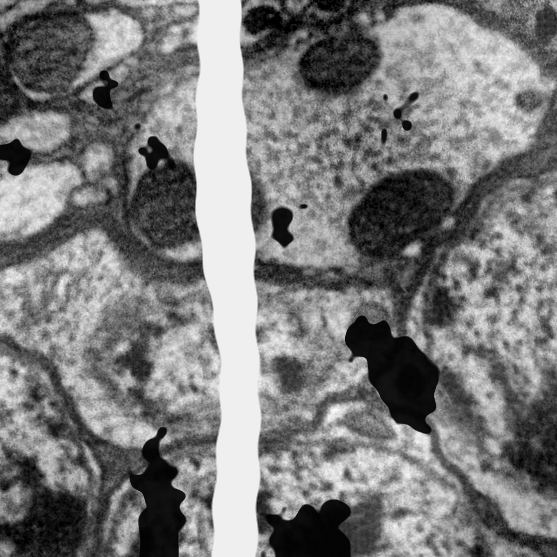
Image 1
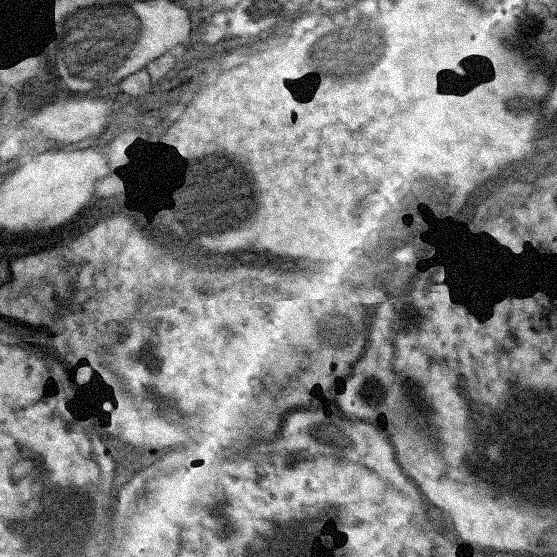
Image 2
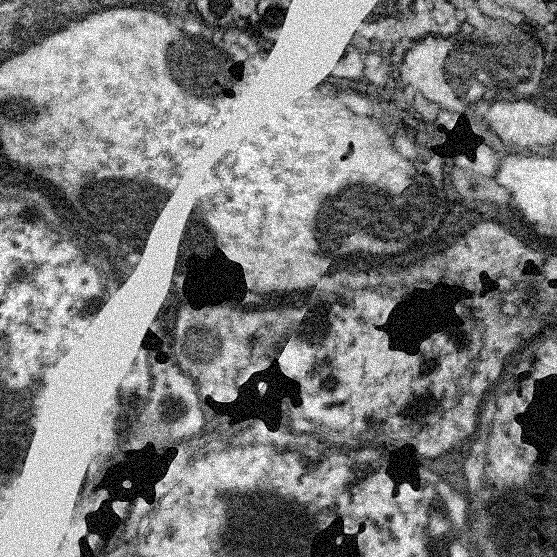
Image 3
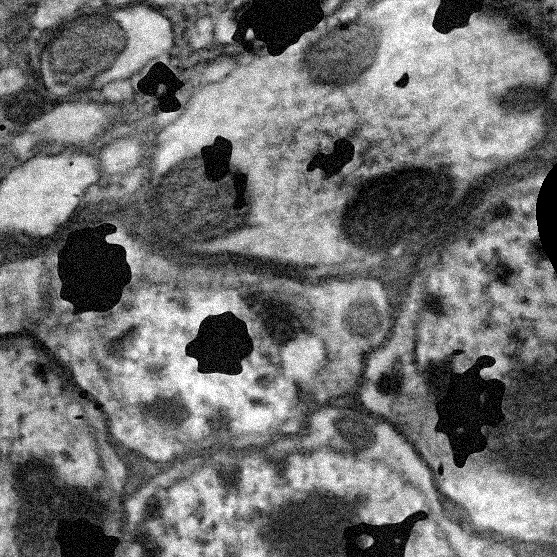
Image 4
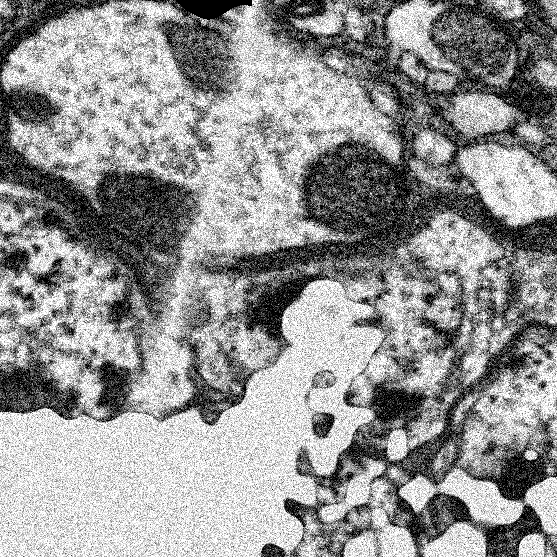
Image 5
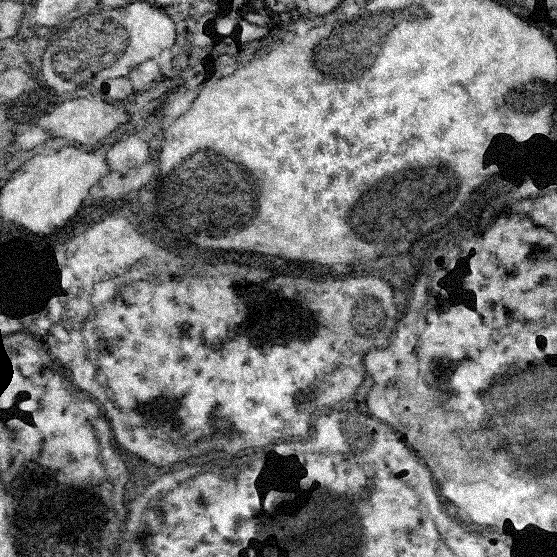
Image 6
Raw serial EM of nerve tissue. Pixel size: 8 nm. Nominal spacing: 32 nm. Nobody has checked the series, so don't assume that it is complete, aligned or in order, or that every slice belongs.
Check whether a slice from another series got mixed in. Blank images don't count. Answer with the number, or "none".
none

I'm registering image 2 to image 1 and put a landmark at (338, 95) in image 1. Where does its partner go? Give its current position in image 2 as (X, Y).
(343, 85)

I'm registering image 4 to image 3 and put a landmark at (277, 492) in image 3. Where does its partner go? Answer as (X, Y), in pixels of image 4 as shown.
(308, 496)

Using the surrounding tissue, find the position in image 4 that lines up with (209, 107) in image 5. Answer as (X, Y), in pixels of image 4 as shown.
(347, 99)

